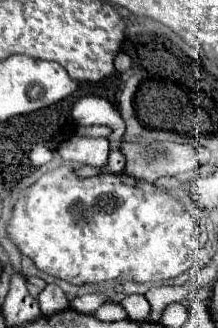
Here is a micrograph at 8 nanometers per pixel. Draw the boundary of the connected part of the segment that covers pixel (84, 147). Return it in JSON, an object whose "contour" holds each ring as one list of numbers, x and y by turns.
{"contour":[[70,138,58,146,58,152,68,162,102,170,108,164,110,146,106,138]]}

